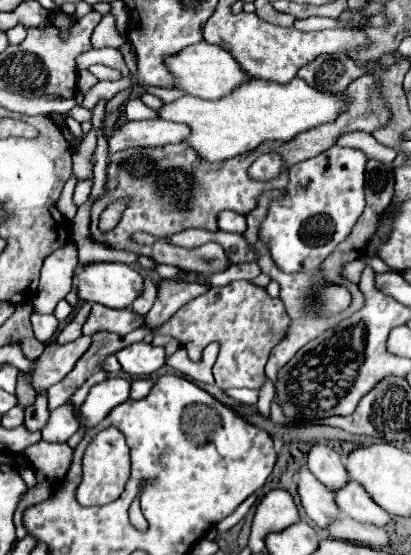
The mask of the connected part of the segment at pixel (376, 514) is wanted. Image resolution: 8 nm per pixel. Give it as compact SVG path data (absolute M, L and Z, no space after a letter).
M348 481L342 489L334 491L334 501L338 505L338 509L356 519L356 521L364 521L364 523L372 523L378 527L384 527L390 521L390 515L380 509L364 491L362 485L358 485L356 481Z

